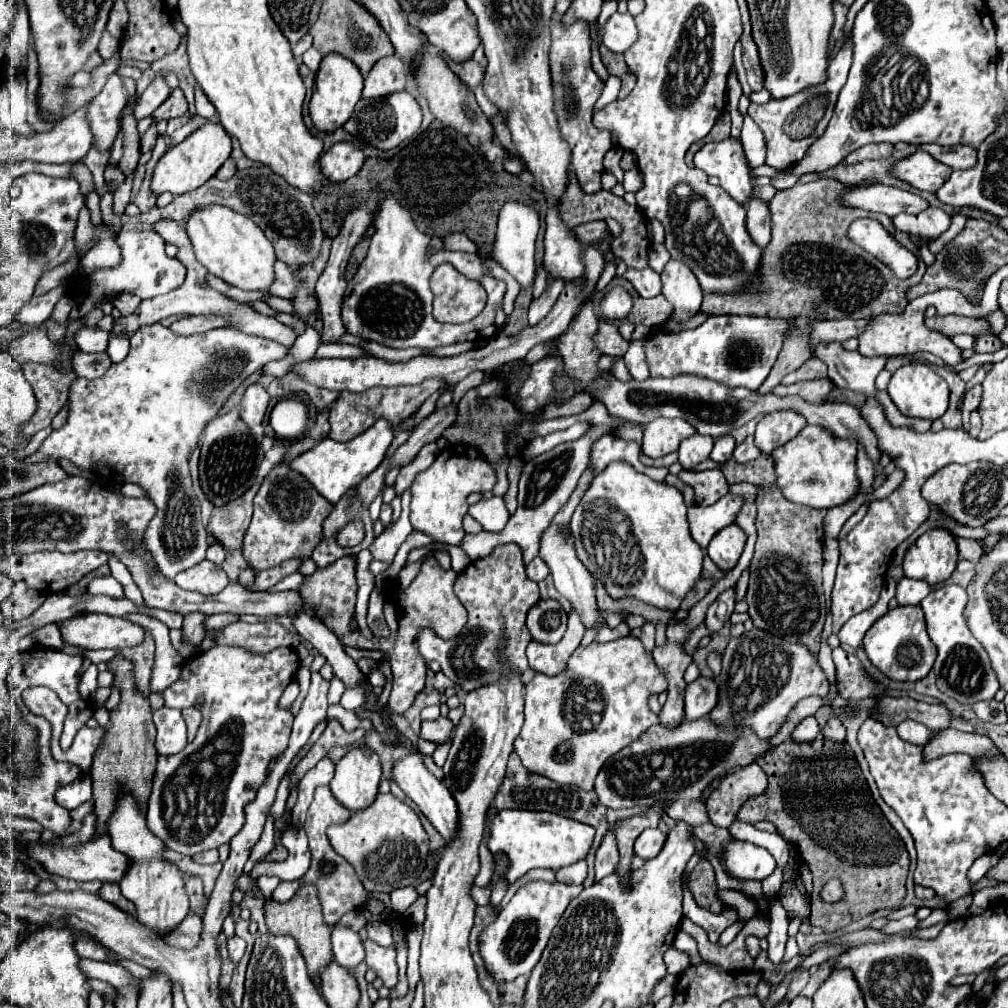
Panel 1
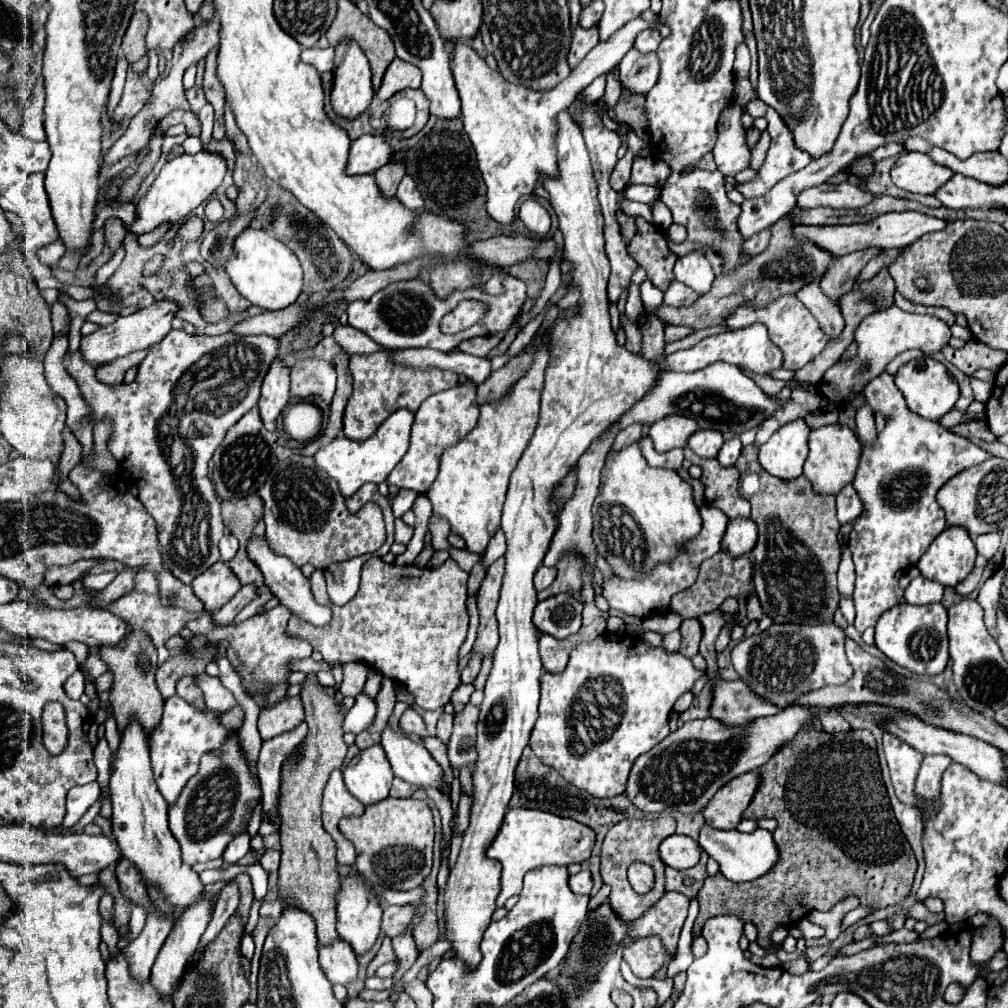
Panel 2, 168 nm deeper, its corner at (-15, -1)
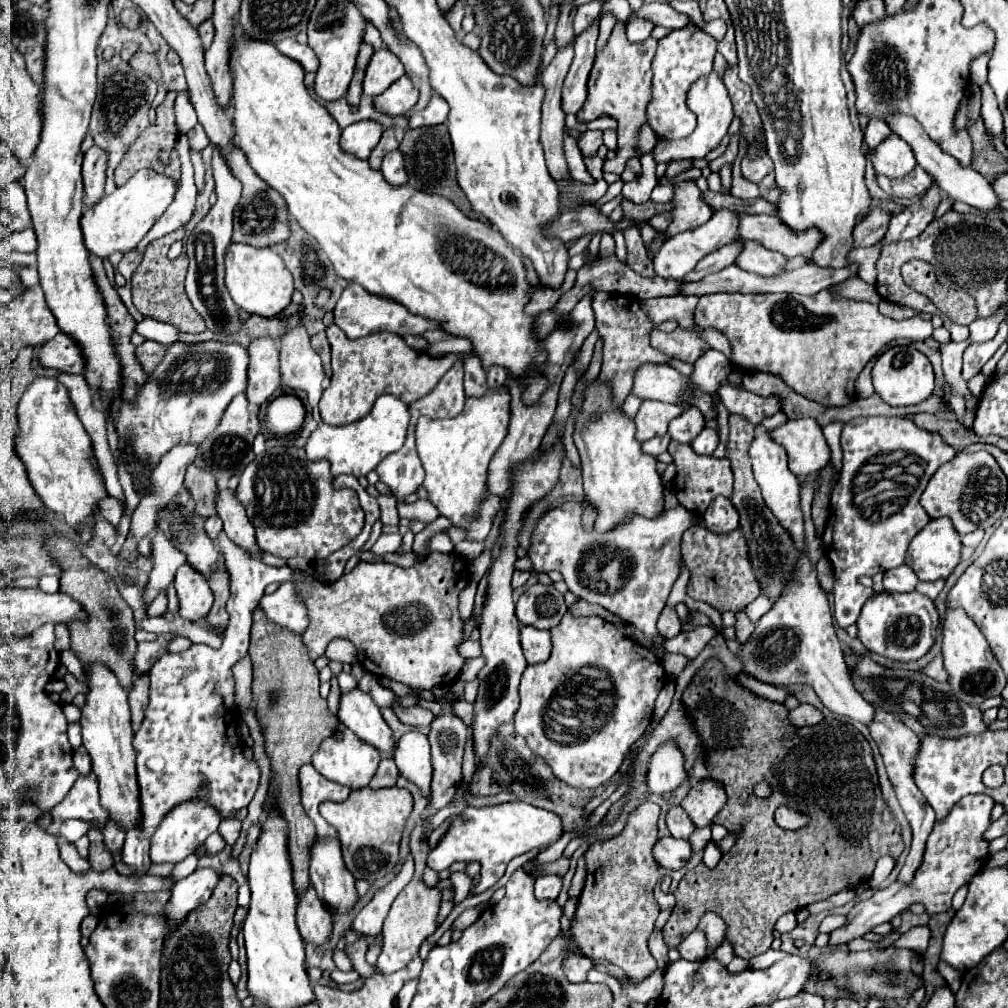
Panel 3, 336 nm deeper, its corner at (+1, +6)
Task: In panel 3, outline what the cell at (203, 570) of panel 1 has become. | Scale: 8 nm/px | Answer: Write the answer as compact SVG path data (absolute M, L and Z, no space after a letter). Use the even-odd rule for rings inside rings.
M182 565L176 571L174 585L176 585L178 599L180 599L178 615L182 619L188 619L194 623L204 619L212 607L212 601L214 601L214 595L208 587L206 577L196 573L190 565Z

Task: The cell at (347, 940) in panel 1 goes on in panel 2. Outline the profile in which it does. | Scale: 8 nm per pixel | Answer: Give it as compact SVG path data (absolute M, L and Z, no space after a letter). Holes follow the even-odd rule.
M362 878L342 880L338 894L338 934L344 938L358 956L366 954L378 940L382 906L376 896L366 888Z

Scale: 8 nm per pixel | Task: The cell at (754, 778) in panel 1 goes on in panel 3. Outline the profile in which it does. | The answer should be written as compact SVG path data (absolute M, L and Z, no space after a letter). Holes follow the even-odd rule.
M708 779L696 781L680 805L688 813L690 821L694 821L700 829L712 823L714 815L724 807L724 803L726 803L724 787L718 781Z

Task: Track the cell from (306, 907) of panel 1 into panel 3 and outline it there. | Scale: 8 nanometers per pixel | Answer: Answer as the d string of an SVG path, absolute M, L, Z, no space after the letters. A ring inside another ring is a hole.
M260 605L254 609L252 623L252 639L250 639L250 657L254 665L254 681L252 695L256 703L256 715L264 725L266 749L272 761L272 785L266 799L264 809L270 805L280 809L282 817L290 825L288 835L288 851L294 869L294 887L298 893L306 891L310 885L308 877L308 861L310 861L310 845L316 837L312 819L304 813L300 803L300 785L298 785L298 769L304 763L310 763L312 755L318 751L322 739L334 733L330 723L338 725L338 717L328 711L326 699L318 693L318 669L314 661L308 657L308 649L304 649L304 641L300 633L292 633L264 617ZM270 693L278 693L278 701L270 703ZM270 723L276 723L270 729Z

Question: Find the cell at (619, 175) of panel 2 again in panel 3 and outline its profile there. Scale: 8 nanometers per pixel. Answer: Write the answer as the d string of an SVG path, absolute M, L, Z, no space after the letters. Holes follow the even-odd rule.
M584 157L584 165L590 169L590 175L598 181L598 179L602 179L602 165L604 165L604 161L600 159L600 157Z

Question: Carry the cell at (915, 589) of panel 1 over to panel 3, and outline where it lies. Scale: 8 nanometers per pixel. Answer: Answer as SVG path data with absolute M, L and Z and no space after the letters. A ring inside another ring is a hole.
M900 565L900 567L888 569L884 573L884 589L890 591L890 593L914 591L916 583L918 583L918 577L908 565Z

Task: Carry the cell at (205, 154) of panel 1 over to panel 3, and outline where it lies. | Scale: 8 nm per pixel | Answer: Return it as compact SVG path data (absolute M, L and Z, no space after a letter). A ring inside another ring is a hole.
M152 169L138 171L112 195L106 195L94 207L84 209L80 225L86 249L100 259L108 259L116 251L126 255L144 239L144 235L152 229L158 217L166 211L166 207L174 199L174 193L176 193L176 183L166 175L158 175Z

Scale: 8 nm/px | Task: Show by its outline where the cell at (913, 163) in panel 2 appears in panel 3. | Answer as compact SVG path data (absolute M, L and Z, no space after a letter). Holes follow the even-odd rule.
M896 135L886 137L870 153L870 161L872 161L876 173L886 175L890 179L904 177L916 167L916 159L914 159L914 153L912 153L910 145Z

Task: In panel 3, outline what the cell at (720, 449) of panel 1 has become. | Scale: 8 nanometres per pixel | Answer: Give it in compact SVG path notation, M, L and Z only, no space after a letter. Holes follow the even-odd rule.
M706 427L694 441L692 441L692 449L698 453L698 455L712 455L712 451L716 449L718 445L718 433L716 429L710 429Z

